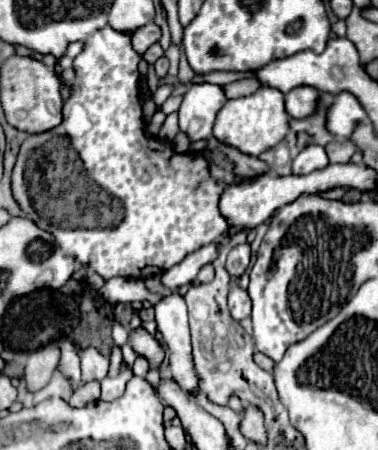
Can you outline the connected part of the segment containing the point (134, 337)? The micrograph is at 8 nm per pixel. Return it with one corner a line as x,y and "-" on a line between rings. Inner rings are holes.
143,326
129,330
129,346
133,348
133,352
137,356
141,356
141,358
145,358
149,362
151,370
159,370
161,364
165,362
165,350
163,350
163,346

